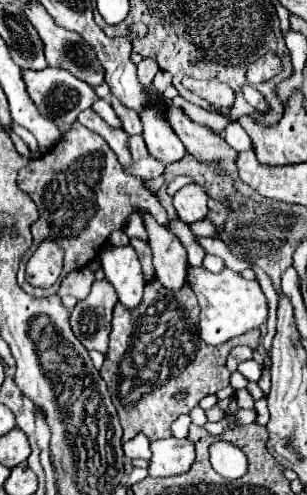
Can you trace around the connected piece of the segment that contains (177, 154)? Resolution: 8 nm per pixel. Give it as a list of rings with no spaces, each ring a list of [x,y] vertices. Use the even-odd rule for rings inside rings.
[[[144,113],[142,125],[144,125],[144,141],[146,141],[146,149],[152,157],[156,157],[158,161],[162,161],[164,165],[176,163],[186,155],[186,149],[182,145],[182,141],[176,137],[176,133],[172,133],[172,129],[168,129],[168,125],[164,125],[164,121],[160,121],[160,117],[154,117],[156,113]]]

